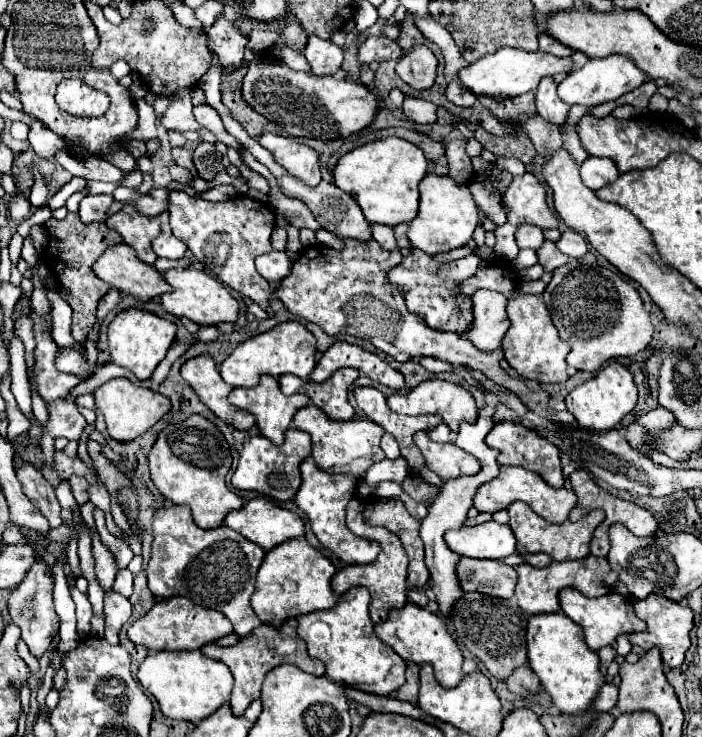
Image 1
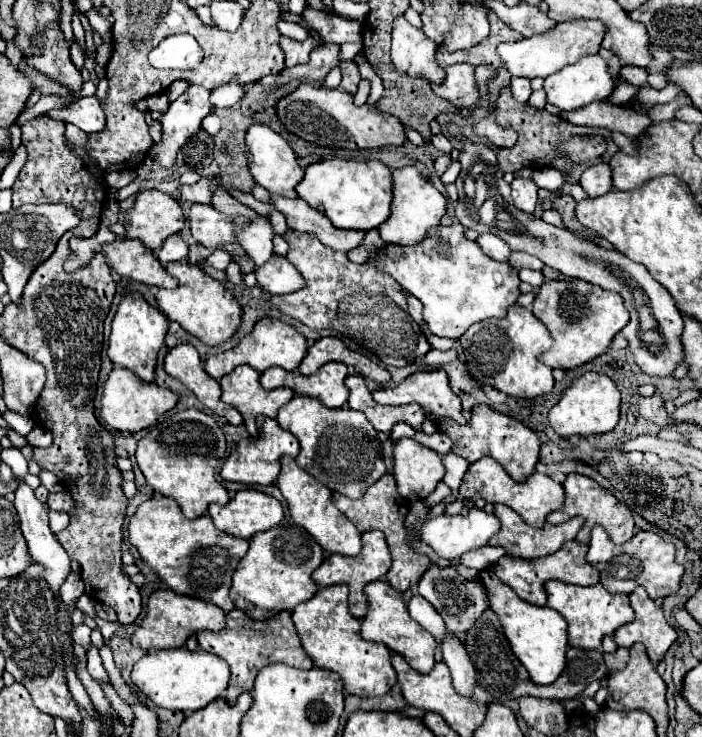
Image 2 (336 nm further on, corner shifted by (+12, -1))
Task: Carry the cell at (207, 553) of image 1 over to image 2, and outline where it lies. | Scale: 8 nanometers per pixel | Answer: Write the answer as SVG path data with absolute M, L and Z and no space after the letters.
M166 496L150 498L140 504L136 514L130 518L128 538L138 548L142 560L174 592L212 602L224 612L234 608L232 600L228 598L230 580L240 558L248 552L248 540L220 532L208 514L188 520L180 512L176 500Z

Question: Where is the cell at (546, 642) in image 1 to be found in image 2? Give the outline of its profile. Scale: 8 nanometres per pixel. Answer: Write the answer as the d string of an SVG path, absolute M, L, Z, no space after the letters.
M492 568L480 570L478 580L486 588L490 608L500 618L500 624L504 628L504 636L508 638L514 656L524 664L532 682L552 684L566 666L566 646L568 646L566 620L556 610L552 610L548 606L532 606L532 604L520 600L510 586L500 582L500 578L496 578Z

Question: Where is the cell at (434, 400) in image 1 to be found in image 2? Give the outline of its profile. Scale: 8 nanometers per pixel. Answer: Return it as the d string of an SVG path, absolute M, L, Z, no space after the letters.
M430 370L430 372L414 372L410 374L404 382L400 382L394 388L380 388L372 392L372 398L378 404L390 404L390 406L400 406L400 404L420 404L422 410L426 412L426 418L432 422L438 422L440 418L454 418L458 424L464 424L466 418L462 416L462 406L460 398L450 390L450 382L444 370Z

